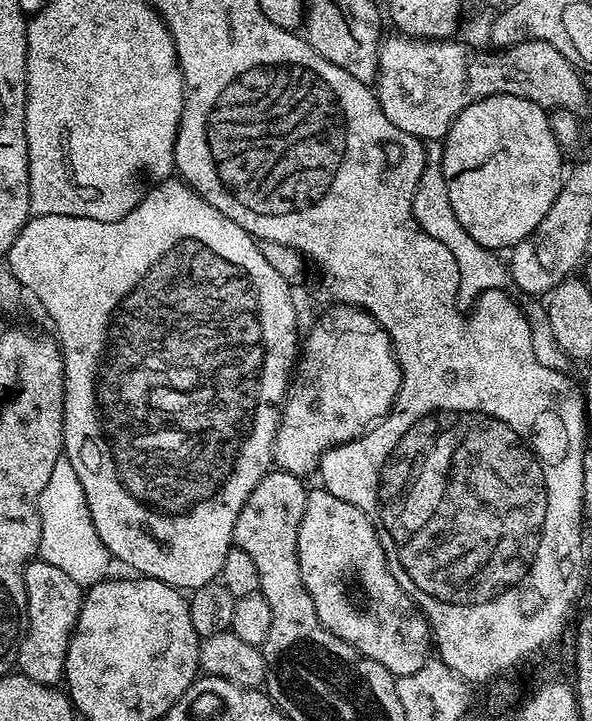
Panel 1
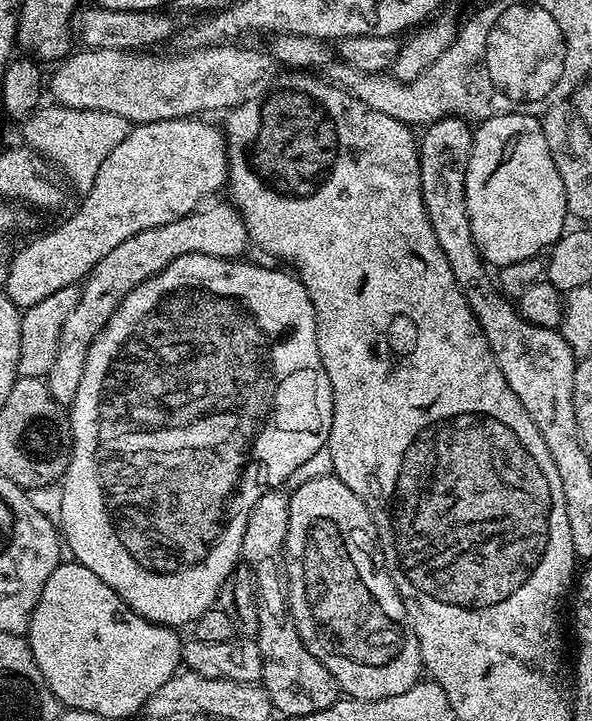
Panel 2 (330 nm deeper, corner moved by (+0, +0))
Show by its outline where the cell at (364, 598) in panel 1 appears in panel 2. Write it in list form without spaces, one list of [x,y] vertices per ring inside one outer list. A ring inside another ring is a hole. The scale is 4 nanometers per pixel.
[[[334,474],[314,477],[312,480],[305,480],[298,483],[296,489],[291,489],[288,501],[290,502],[290,522],[286,530],[286,542],[284,543],[284,566],[286,573],[286,599],[288,602],[288,611],[292,614],[292,621],[298,630],[300,640],[330,670],[330,674],[336,680],[336,687],[345,697],[354,700],[381,700],[382,698],[394,698],[394,694],[402,694],[405,690],[410,690],[410,686],[420,683],[422,679],[422,669],[424,659],[420,653],[420,643],[418,638],[412,632],[412,625],[408,623],[408,611],[404,608],[404,601],[400,599],[398,590],[390,578],[387,568],[384,567],[383,559],[378,551],[378,541],[376,539],[376,527],[370,518],[370,510]]]

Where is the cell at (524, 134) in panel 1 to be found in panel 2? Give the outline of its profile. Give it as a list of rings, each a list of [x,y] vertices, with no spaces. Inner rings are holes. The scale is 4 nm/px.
[[[522,114],[496,115],[475,129],[466,170],[466,210],[476,249],[480,251],[485,264],[497,269],[539,257],[564,235],[564,220],[569,219],[566,190],[562,190],[562,178],[558,178],[554,158],[550,158],[550,146],[546,146],[546,134],[542,134],[542,126],[537,117]]]

